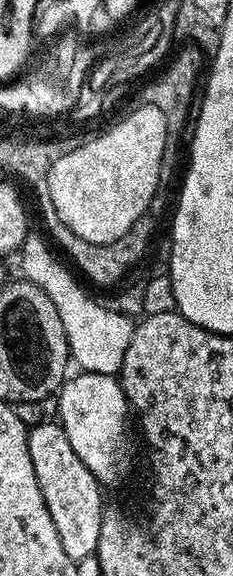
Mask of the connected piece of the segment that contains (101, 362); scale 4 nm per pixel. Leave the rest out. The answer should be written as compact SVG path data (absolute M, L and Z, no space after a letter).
M30 233L24 239L24 245L18 252L19 274L23 278L29 279L34 285L38 285L38 289L42 289L46 293L46 297L50 297L50 301L54 301L54 309L58 309L58 317L62 317L62 329L66 329L71 362L75 366L77 363L80 366L77 368L81 372L93 371L99 375L116 375L122 365L126 345L130 345L133 320L130 321L122 312L111 311L110 308L103 307L98 300L91 299L80 288L81 280L71 270L68 272L52 256L53 248L50 246L49 240L43 234L41 235Z

